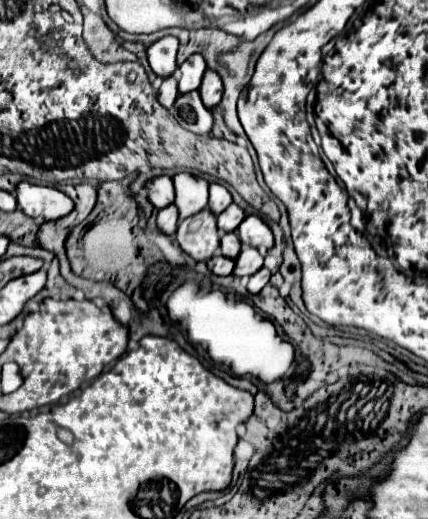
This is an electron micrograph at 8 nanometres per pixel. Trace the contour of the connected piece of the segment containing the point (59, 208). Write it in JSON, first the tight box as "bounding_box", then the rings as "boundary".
{"bounding_box":[17,181,75,221],"boundary":[[[29,181],[17,185],[17,203],[25,215],[41,217],[43,221],[57,221],[75,209],[75,203],[59,189]]]}

